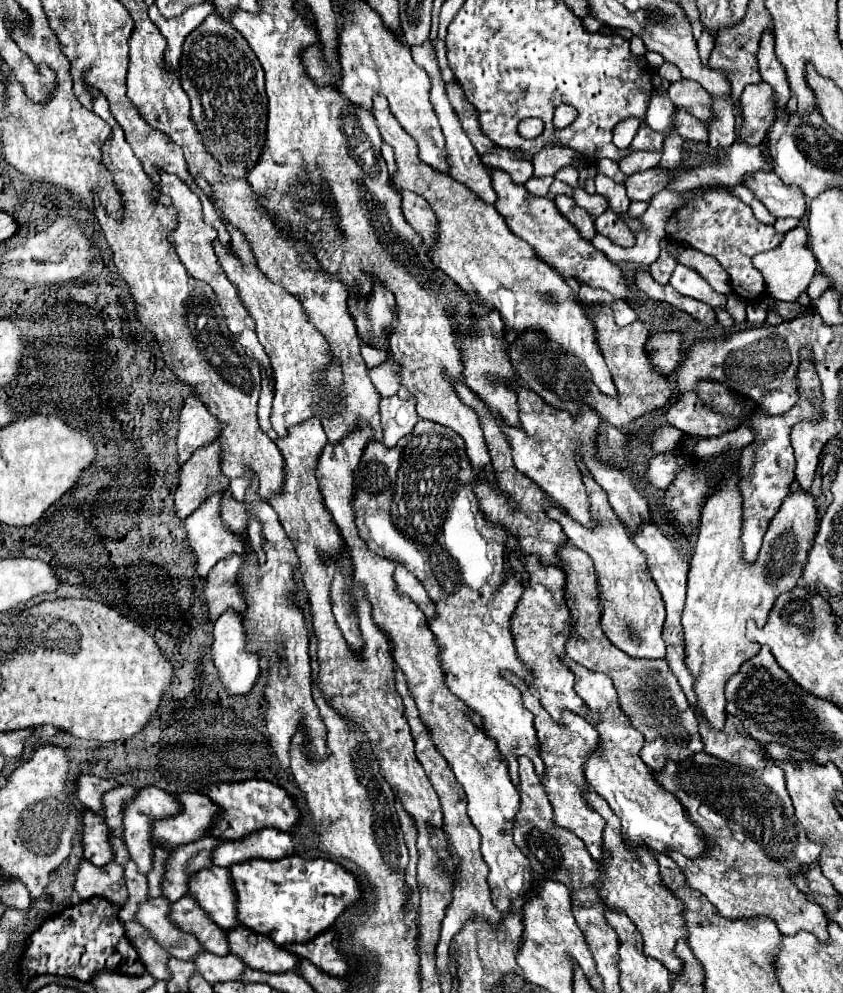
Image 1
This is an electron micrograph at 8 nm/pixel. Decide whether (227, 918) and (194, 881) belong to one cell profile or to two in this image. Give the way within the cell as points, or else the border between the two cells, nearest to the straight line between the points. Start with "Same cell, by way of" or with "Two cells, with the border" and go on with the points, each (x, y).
Same cell, by way of (221, 892)

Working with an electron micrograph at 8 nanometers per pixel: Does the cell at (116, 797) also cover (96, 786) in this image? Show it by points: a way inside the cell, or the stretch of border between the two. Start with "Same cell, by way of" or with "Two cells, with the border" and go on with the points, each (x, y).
Two cells, with the border (103, 807), (103, 795), (106, 794), (107, 791), (110, 791), (111, 789), (118, 787), (119, 785)

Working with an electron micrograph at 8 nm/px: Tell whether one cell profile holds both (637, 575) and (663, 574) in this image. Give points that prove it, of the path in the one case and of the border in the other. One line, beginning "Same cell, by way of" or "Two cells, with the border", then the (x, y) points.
Two cells, with the border (629, 531), (631, 541), (644, 553), (649, 573), (655, 580), (656, 586), (659, 588), (665, 602), (666, 620), (663, 622), (662, 629)

